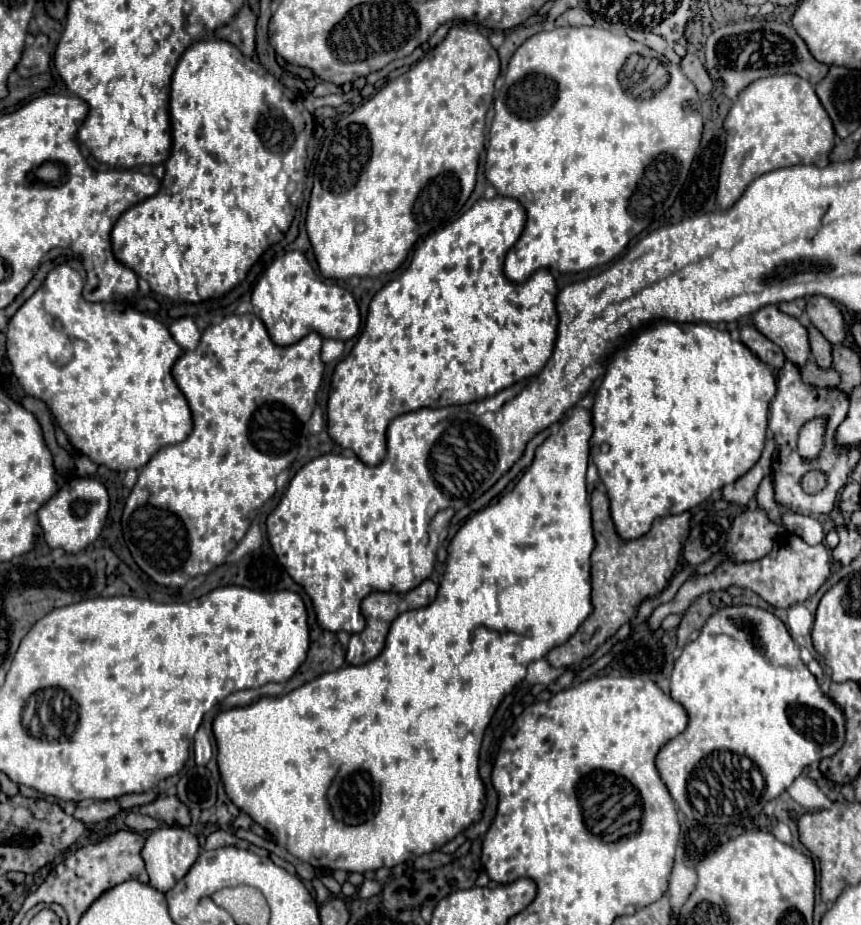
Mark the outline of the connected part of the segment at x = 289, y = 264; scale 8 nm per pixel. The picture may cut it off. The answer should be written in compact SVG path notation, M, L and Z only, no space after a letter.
M298 250L286 252L264 272L252 292L252 306L278 346L296 344L310 332L318 332L322 338L350 340L360 330L360 312L354 296L335 282L327 284Z

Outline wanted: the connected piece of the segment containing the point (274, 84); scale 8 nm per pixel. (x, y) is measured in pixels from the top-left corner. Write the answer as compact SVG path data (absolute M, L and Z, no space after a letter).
M206 40L206 42L194 42L194 44L182 54L182 58L180 58L180 62L178 62L178 66L176 66L176 70L174 70L174 76L172 76L172 94L170 94L170 120L172 120L172 154L170 154L170 158L166 160L166 176L164 176L164 180L162 180L160 192L154 194L152 198L146 198L146 200L140 202L140 204L128 208L128 210L118 218L118 222L114 224L114 230L112 230L112 248L114 248L114 256L116 256L122 264L126 264L126 266L132 268L138 276L142 276L142 278L148 280L152 292L170 298L170 300L202 302L202 300L208 300L210 296L222 296L222 294L226 294L228 290L236 288L236 286L240 284L240 280L246 278L246 274L248 274L248 270L252 268L252 264L264 254L264 250L268 250L272 244L276 244L276 242L280 242L280 240L284 238L284 234L286 234L286 230L290 228L290 222L292 222L292 218L294 218L294 210L292 210L292 204L290 204L290 196L286 194L286 186L288 186L288 182L292 180L292 176L294 176L296 172L304 170L304 162L306 162L306 146L308 146L308 140L310 140L312 130L314 130L314 118L312 118L312 114L308 114L308 112L304 110L302 104L300 104L300 108L296 108L296 96L294 96L284 84L280 84L270 72L266 72L262 64L258 64L258 62L246 58L236 46L232 46L232 44L226 42L226 40Z

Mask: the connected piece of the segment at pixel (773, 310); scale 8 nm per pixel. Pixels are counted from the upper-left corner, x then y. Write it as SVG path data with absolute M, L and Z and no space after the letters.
M778 306L760 308L754 314L754 326L774 344L782 348L786 358L802 368L810 358L810 340L806 326L798 318L784 314Z

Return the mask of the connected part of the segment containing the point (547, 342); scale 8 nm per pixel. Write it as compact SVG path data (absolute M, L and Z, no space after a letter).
M496 196L492 200L480 198L468 212L464 212L458 220L455 220L441 229L430 233L420 242L420 246L414 252L414 258L410 262L410 266L406 268L406 272L392 280L390 284L386 284L370 302L370 312L366 318L366 328L362 332L362 336L358 338L356 346L352 348L350 356L346 356L334 370L332 376L332 390L328 396L328 434L342 446L342 448L352 448L356 452L356 456L368 464L368 466L378 466L384 456L386 456L386 428L390 424L392 418L406 414L406 412L414 412L420 408L444 408L444 406L462 406L462 404L470 404L470 402L478 402L484 398L494 396L496 392L524 380L530 376L536 376L546 360L552 356L552 348L556 342L556 334L558 334L558 312L556 312L556 296L558 296L558 286L554 276L550 274L548 269L540 269L530 276L526 282L522 284L514 284L504 276L504 258L506 252L512 248L512 244L518 240L518 236L524 230L524 222L526 222L526 210L522 208L522 204L514 198L506 198L506 196Z

